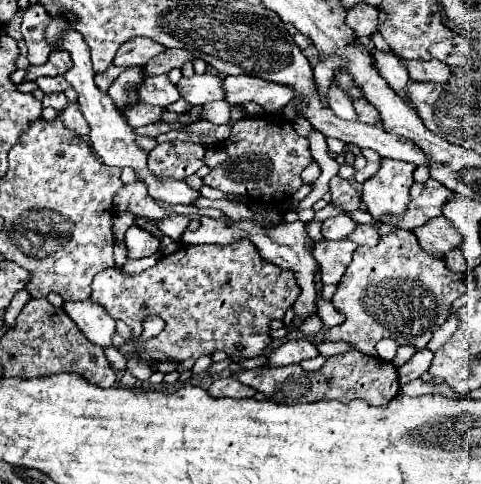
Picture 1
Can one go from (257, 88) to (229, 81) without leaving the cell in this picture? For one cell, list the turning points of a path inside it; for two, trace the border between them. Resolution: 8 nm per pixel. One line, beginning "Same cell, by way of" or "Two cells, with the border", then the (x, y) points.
Same cell, by way of (243, 84)

